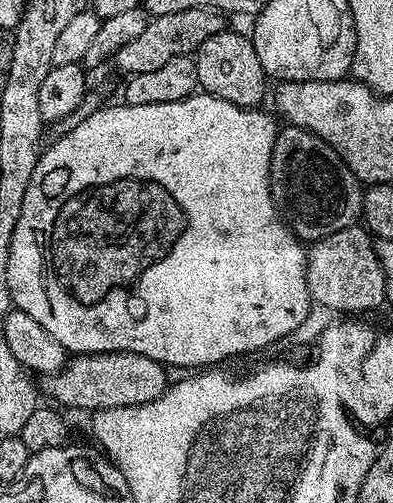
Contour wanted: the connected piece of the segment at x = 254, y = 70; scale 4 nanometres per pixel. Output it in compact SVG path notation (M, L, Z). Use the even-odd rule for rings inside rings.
M222 31L211 35L197 48L197 83L204 92L213 97L223 99L227 103L235 103L244 109L252 109L262 104L265 97L267 78L259 63L259 55L255 55L255 47L248 36L241 33Z

